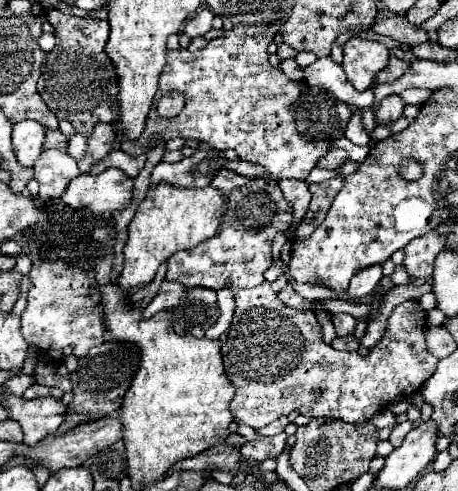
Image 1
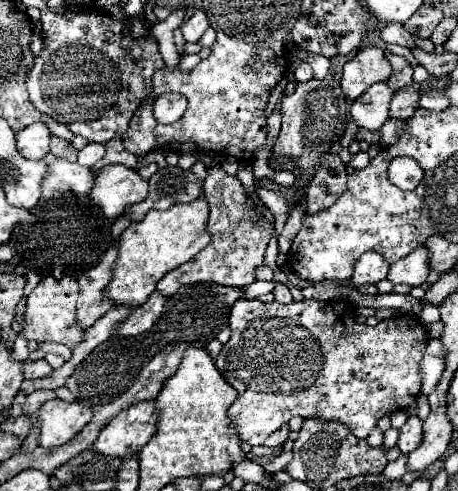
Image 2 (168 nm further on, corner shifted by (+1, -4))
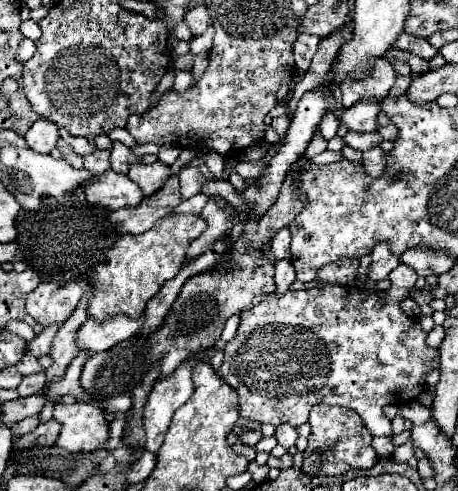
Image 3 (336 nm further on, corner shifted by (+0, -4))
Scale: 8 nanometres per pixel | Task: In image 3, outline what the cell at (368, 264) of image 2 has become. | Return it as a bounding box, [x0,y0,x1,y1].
[368,243,398,281]

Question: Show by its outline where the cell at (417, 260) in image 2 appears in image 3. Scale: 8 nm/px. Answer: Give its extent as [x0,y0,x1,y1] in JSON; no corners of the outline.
[218,263,438,437]

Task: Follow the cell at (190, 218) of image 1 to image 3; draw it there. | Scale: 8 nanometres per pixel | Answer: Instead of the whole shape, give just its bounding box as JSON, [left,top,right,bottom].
[88,215,206,321]

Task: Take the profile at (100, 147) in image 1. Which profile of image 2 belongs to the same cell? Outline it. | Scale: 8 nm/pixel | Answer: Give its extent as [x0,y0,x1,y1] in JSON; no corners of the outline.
[93,137,139,171]

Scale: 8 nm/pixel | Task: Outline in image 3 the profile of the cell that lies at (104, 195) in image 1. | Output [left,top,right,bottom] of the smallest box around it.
[128,161,170,197]

